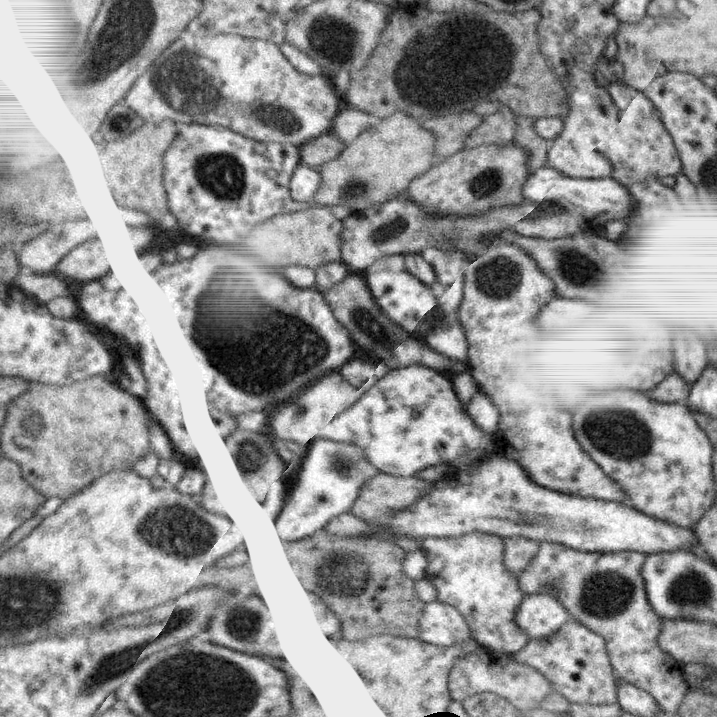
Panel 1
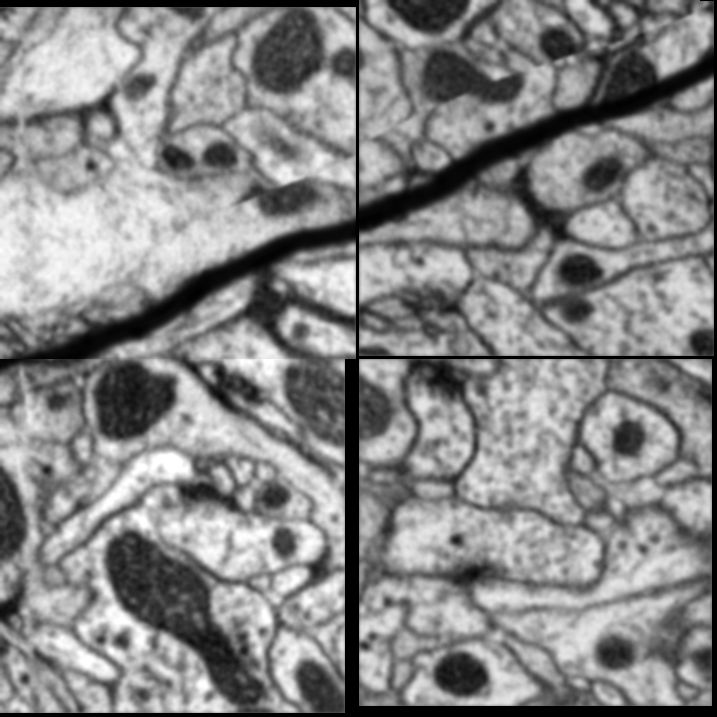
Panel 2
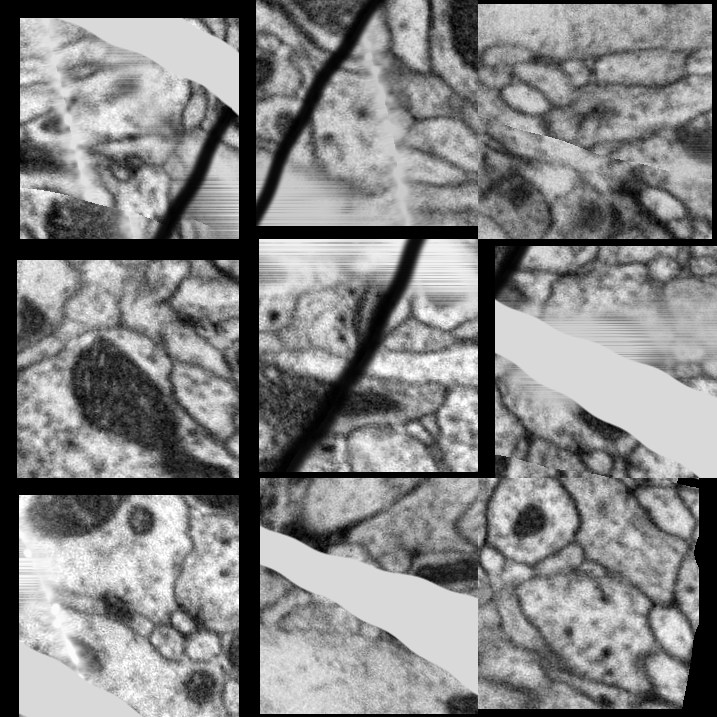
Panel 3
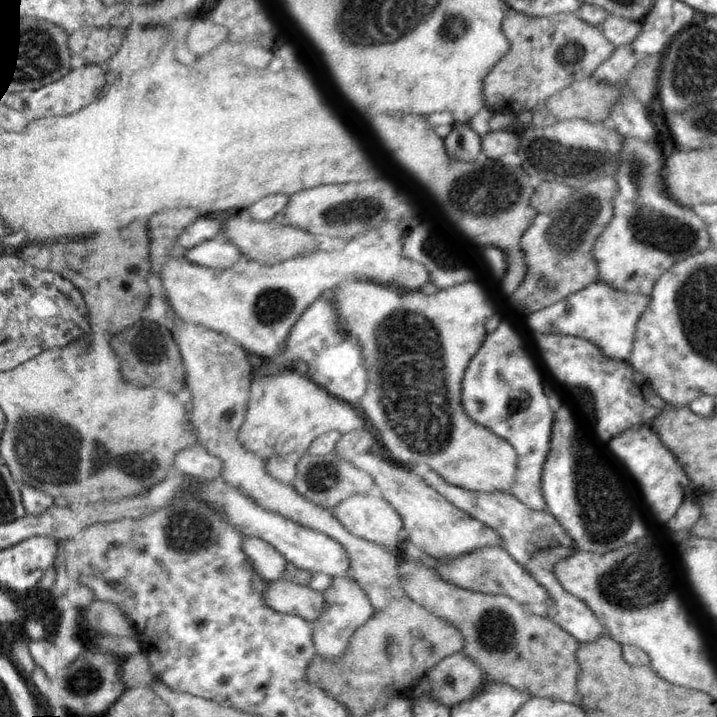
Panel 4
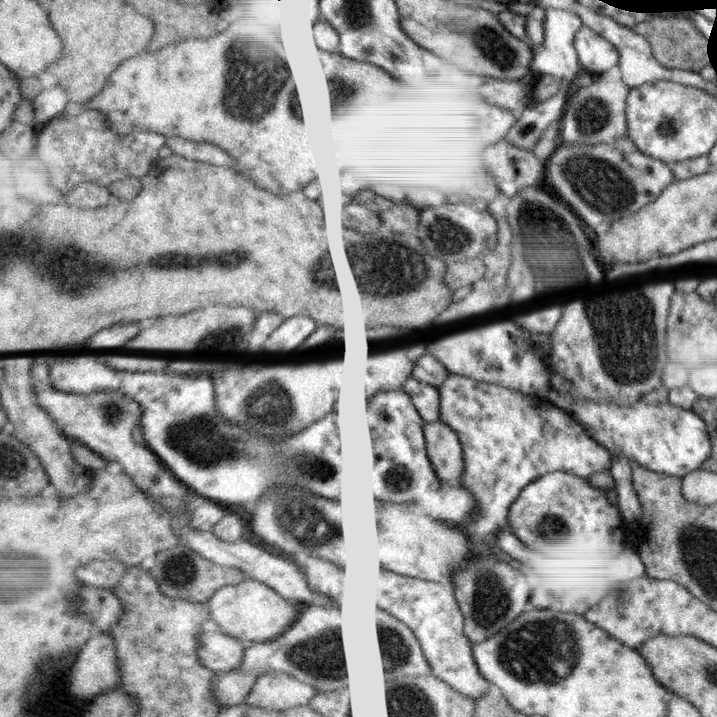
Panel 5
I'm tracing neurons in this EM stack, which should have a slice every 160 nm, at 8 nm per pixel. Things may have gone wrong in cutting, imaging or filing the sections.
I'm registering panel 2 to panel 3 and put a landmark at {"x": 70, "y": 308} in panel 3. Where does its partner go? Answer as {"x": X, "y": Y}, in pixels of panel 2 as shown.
{"x": 83, "y": 490}

